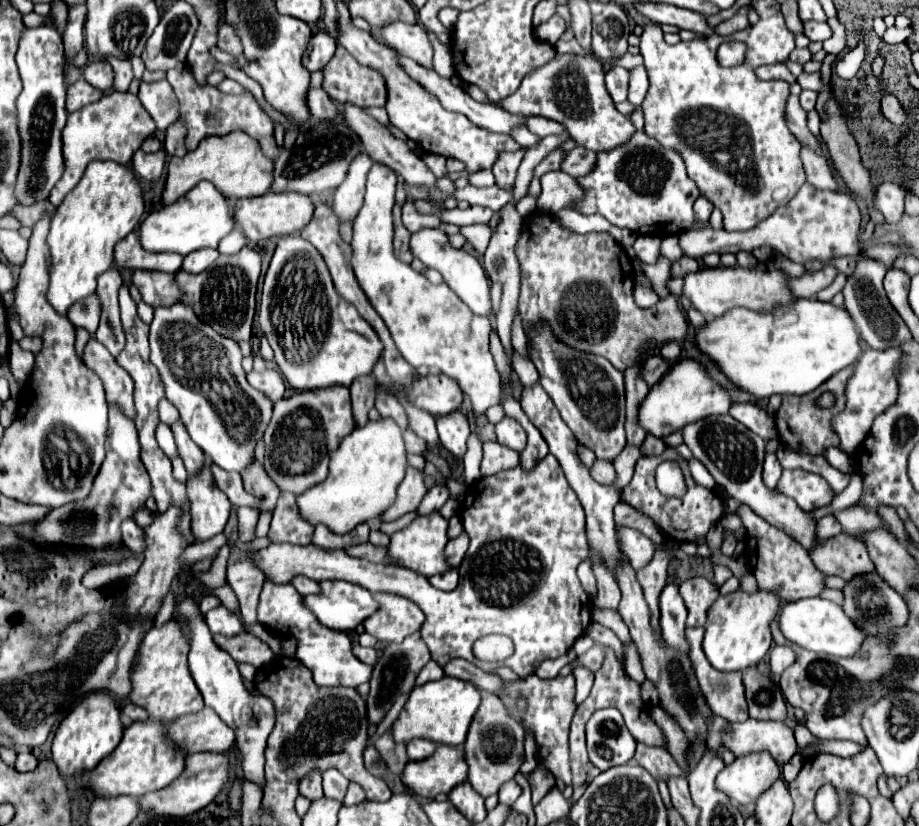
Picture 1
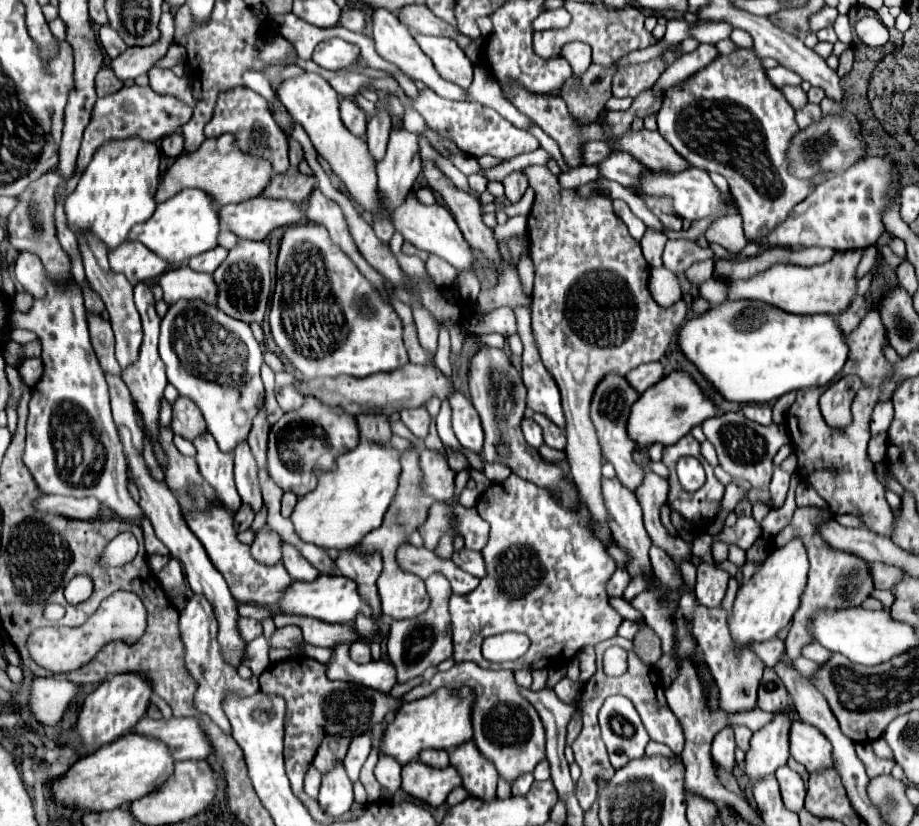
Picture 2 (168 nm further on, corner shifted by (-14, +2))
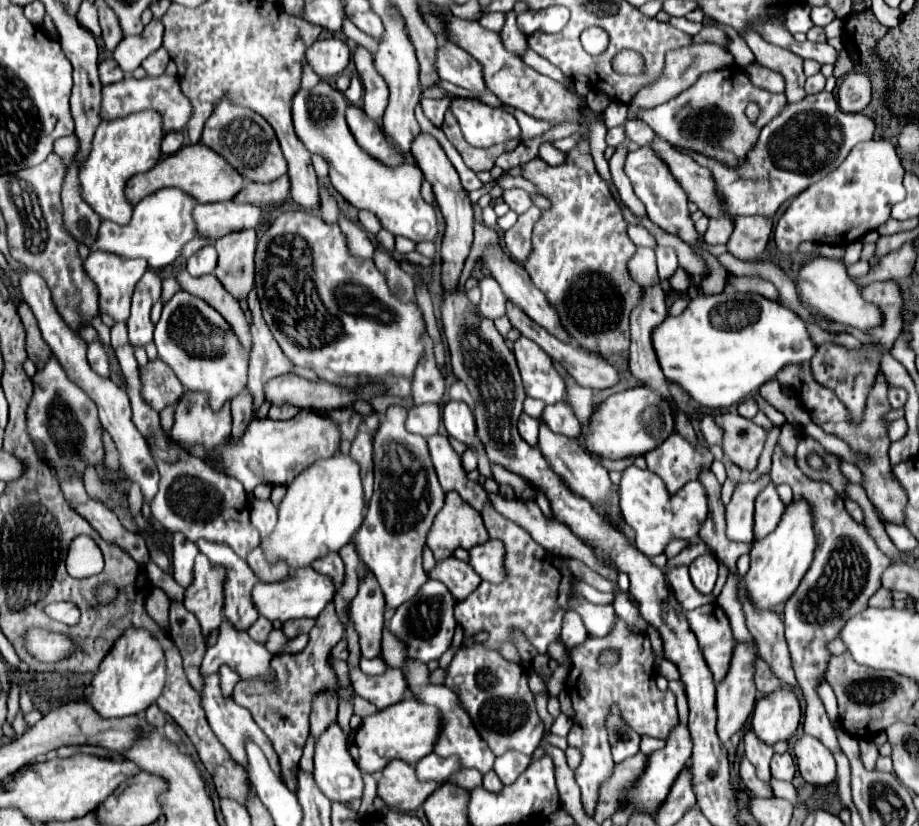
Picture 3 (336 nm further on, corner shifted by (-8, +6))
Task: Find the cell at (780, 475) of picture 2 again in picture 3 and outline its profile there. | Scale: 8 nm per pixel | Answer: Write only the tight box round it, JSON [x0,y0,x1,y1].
[754,484,786,538]

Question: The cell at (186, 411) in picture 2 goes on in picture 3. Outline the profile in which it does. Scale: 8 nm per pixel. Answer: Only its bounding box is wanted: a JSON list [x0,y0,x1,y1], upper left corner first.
[140,360,184,412]

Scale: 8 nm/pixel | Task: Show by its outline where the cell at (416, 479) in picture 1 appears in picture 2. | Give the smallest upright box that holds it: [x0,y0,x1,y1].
[420,448,456,502]

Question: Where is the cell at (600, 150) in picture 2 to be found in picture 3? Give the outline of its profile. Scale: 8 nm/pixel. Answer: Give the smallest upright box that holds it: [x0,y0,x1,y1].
[606,126,624,148]

